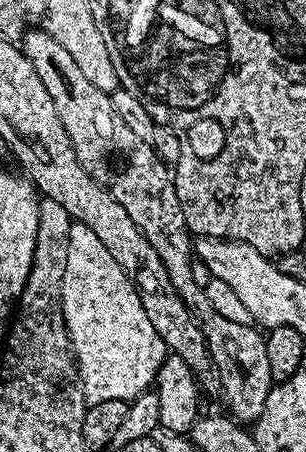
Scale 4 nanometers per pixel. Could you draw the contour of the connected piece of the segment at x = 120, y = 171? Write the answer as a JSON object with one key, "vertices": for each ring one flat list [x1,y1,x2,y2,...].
{"vertices":[[33,27,23,37,22,48,26,59,30,59,34,71,38,71,38,79,42,79,46,91,50,91,50,99,54,99,54,107,58,107,58,119,62,119,66,135,70,135,78,163,82,163,85,171,110,195,114,195,118,203,122,203,126,215,134,219,134,227,138,227,138,231,146,235,150,247,158,251,158,259,162,259,162,267,166,267,170,283,174,283,174,291,178,291,182,303,199,323,210,351,212,369,220,380,220,393,228,404,227,412,237,422,254,423,262,415,266,395,270,395,274,384,270,359,266,359,265,334,255,324,234,323,218,315,204,285,196,282,196,273,192,270,194,237,188,232,186,219,182,219,173,170,155,148,149,142,147,145,136,134,139,132,128,125,118,111,114,111,111,96,94,87,94,83,82,75,78,63,74,63,74,58,66,52,62,43,58,43,58,39]]}

